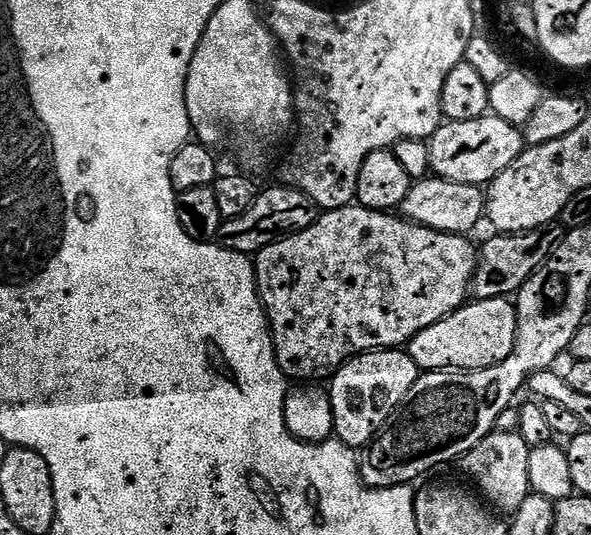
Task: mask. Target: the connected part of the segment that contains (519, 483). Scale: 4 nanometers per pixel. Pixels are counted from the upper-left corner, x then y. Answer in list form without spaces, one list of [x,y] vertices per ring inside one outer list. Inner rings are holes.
[[[496,428],[489,436],[485,436],[485,440],[481,440],[481,444],[477,444],[477,448],[473,448],[458,459],[457,466],[463,469],[465,477],[475,481],[474,489],[482,495],[492,511],[503,516],[514,516],[521,508],[521,504],[525,504],[527,495],[531,493],[529,484],[531,452],[532,447],[525,444],[525,440],[518,432],[501,432]]]

